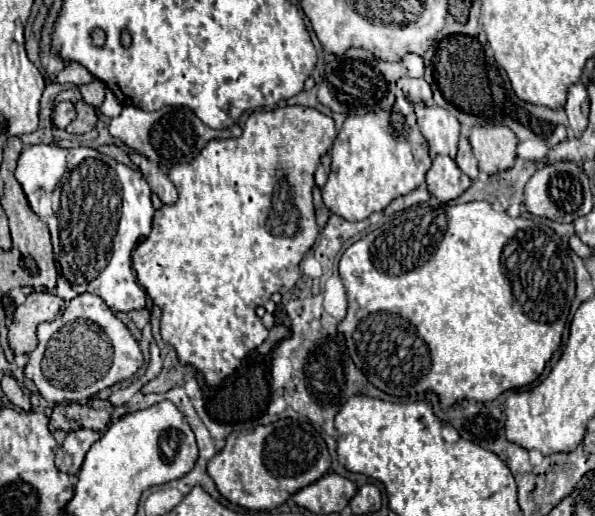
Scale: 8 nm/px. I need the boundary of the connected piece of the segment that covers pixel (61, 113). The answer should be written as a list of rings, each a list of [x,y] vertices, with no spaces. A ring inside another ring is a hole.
[[[62,101],[56,105],[56,115],[54,115],[54,125],[58,129],[66,129],[66,125],[76,117],[74,105],[70,101]]]

